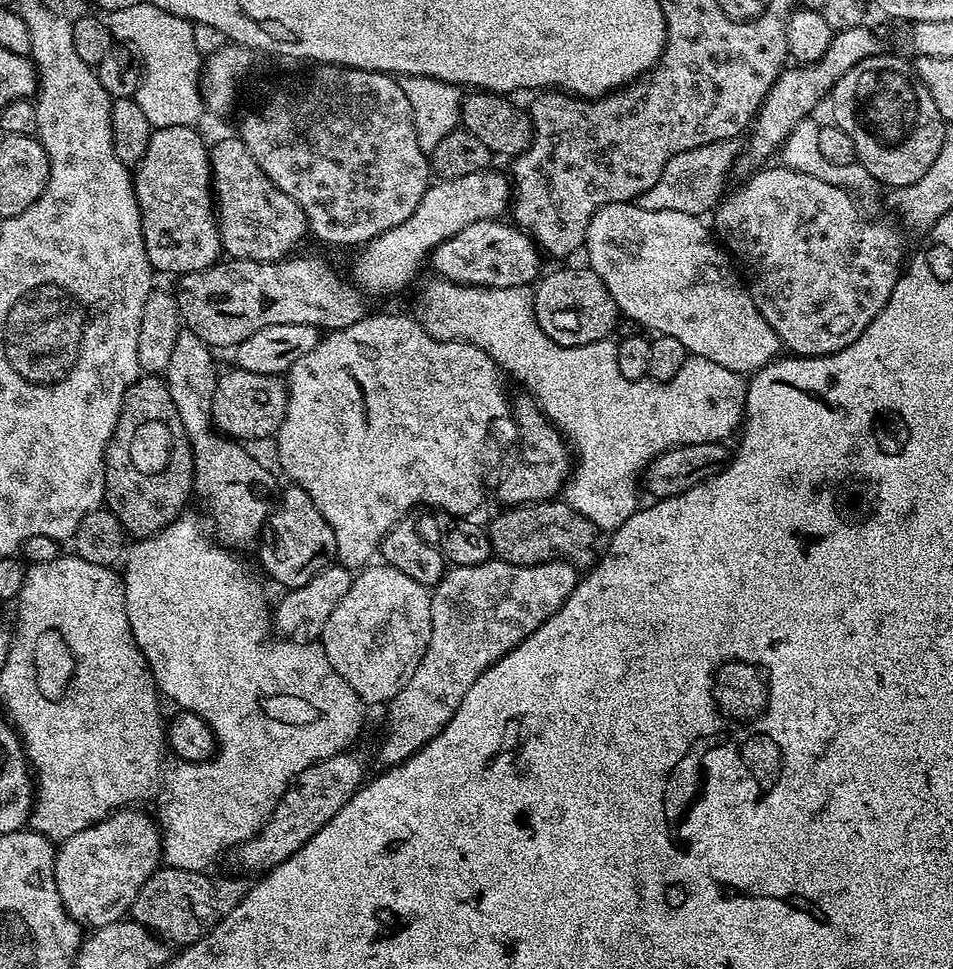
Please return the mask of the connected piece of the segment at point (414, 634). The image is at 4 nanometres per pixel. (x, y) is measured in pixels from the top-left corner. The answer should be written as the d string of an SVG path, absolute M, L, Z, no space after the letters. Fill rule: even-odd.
M376 563L365 567L353 579L350 590L334 606L318 637L330 666L350 682L350 690L368 706L387 705L410 682L414 670L418 670L418 662L422 662L422 654L426 654L432 629L429 589L414 582L410 574L394 570L394 566Z

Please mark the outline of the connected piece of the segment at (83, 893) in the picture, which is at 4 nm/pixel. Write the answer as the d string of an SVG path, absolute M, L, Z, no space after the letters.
M125 806L97 824L92 824L86 830L74 834L69 840L63 841L56 848L56 865L54 866L54 879L56 890L62 900L62 906L68 915L76 919L77 924L95 930L106 926L115 920L123 920L129 915L130 906L142 890L142 886L156 873L162 864L160 851L160 829L157 821L148 816L136 806Z

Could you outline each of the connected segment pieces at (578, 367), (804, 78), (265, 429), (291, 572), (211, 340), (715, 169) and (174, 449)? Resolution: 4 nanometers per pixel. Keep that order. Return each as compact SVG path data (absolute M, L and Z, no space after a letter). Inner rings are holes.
M439 278L433 279L433 281L433 284L420 296L420 313L418 313L418 319L421 326L425 328L431 336L439 340L465 340L467 344L478 346L478 350L482 350L486 353L486 355L500 367L501 373L508 375L509 372L518 383L525 384L525 386L528 387L525 388L527 395L536 401L536 405L540 407L540 411L544 413L544 417L557 428L560 435L564 437L565 441L570 445L571 451L574 453L574 467L571 469L570 475L562 489L563 499L578 515L589 520L589 522L592 523L593 529L600 531L601 528L605 534L611 534L622 526L622 522L629 520L633 512L637 511L637 477L643 473L644 468L655 456L671 448L676 448L679 444L715 444L717 442L727 441L727 436L730 435L732 431L733 435L733 433L741 427L742 413L744 410L744 393L746 391L745 377L734 370L726 370L726 366L718 366L718 362L710 362L710 358L689 355L682 362L678 372L669 380L663 382L651 378L627 380L626 378L622 378L622 374L618 374L618 362L616 361L617 341L615 339L605 338L598 342L590 342L586 346L567 348L566 346L558 346L558 342L554 342L549 338L536 324L536 313L532 311L532 296L527 287L479 288L478 286L470 286L469 284L455 284L449 280L441 280Z
M860 24L852 29L837 31L826 46L822 58L818 58L813 64L785 67L756 111L756 118L747 133L749 150L756 156L768 156L772 151L773 155L783 145L784 139L796 129L798 122L809 119L808 108L814 107L823 96L825 99L838 82L838 78L846 74L846 70L862 62L862 58L878 56L881 52L879 38L868 26Z
M229 367L228 373L216 382L212 403L213 425L223 435L237 441L260 440L263 436L275 437L282 426L288 405L288 385L281 377L250 374L250 370Z
M288 486L278 496L278 503L268 514L268 521L258 537L258 556L263 570L283 589L301 588L310 578L327 567L336 552L334 534L326 518L318 514L318 506L310 502L310 494Z
M293 254L275 262L258 262L257 260L225 259L217 262L204 272L189 272L181 275L180 292L175 293L176 306L180 309L183 327L198 334L209 348L235 349L237 344L246 342L250 334L266 330L266 326L290 326L291 324L309 324L320 330L339 330L354 326L354 322L363 320L365 293L355 284L344 280L324 260L316 256Z
M728 142L698 146L694 150L686 150L670 162L662 170L658 182L650 186L642 195L637 196L635 204L642 210L678 210L682 214L703 217L704 212L711 213L718 203L720 187L724 184L724 175L732 164L736 152Z
M144 374L140 379L136 380L126 390L124 395L124 405L120 407L120 417L114 426L114 434L108 443L108 449L104 452L104 498L108 511L112 512L118 518L118 522L124 527L125 533L132 538L143 538L153 536L161 532L167 524L172 524L176 520L181 519L182 512L180 508L184 508L188 504L188 496L193 495L192 487L192 443L188 440L186 430L182 426L182 418L178 418L178 410L174 410L174 398L170 398L170 390L164 384L163 379L156 374Z

